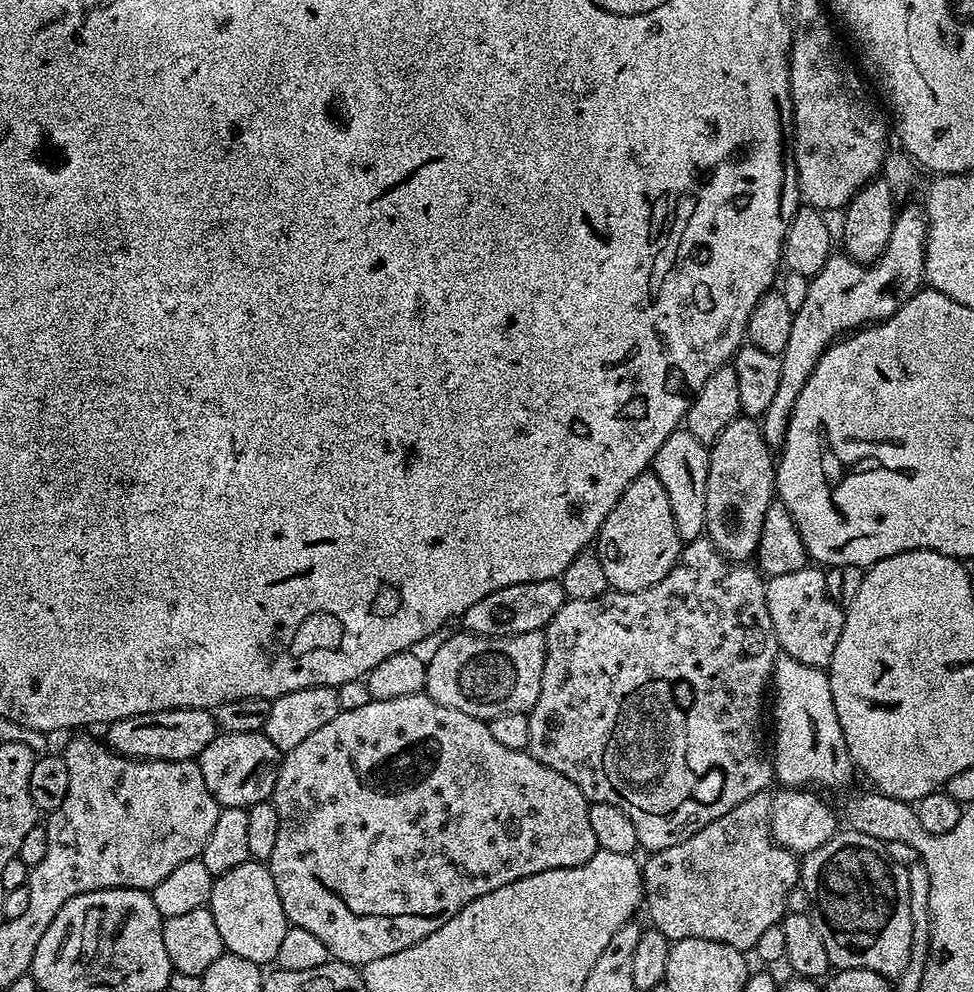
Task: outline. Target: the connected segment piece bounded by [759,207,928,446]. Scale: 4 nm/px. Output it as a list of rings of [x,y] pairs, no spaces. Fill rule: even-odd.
[[[901,207],[896,214],[890,242],[880,259],[875,260],[872,264],[860,264],[857,260],[850,259],[847,254],[834,254],[828,259],[826,266],[822,266],[820,273],[809,279],[806,299],[802,301],[802,306],[798,306],[798,310],[792,313],[790,338],[786,342],[786,350],[779,355],[782,379],[778,382],[778,391],[774,393],[770,407],[759,421],[760,429],[769,446],[783,445],[784,435],[788,430],[788,423],[794,410],[794,402],[798,402],[798,394],[802,394],[802,386],[806,386],[806,378],[810,378],[814,366],[818,366],[825,350],[845,334],[851,334],[869,324],[890,319],[914,293],[921,291],[926,280],[924,275],[924,243],[927,240],[928,225],[921,209],[919,207]]]

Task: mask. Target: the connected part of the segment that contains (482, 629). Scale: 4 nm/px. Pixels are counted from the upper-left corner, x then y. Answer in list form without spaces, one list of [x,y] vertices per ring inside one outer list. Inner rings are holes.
[[[543,579],[542,582],[519,583],[488,594],[461,616],[465,631],[477,636],[513,636],[518,633],[541,631],[547,627],[554,614],[567,600],[559,579]]]

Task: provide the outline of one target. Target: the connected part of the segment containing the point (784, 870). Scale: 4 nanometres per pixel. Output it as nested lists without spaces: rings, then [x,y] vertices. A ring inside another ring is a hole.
[[[767,791],[750,794],[750,798],[746,798],[746,802],[734,806],[734,810],[722,814],[722,818],[714,818],[714,822],[710,822],[710,826],[702,826],[702,830],[698,830],[698,834],[690,834],[690,838],[686,838],[686,842],[678,842],[678,846],[666,846],[666,850],[651,853],[647,857],[649,860],[645,859],[642,864],[642,898],[646,903],[646,908],[648,904],[648,916],[652,919],[651,927],[655,931],[661,932],[670,942],[685,940],[686,938],[706,938],[710,942],[722,942],[726,946],[734,946],[739,952],[743,953],[755,949],[758,938],[770,926],[779,924],[784,919],[790,890],[797,888],[800,883],[800,860],[797,853],[790,851],[789,848],[783,848],[774,839],[770,826],[771,817],[772,796]]]

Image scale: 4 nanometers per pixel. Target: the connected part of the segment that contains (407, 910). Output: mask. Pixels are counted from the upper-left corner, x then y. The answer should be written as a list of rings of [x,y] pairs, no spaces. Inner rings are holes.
[[[427,694],[390,698],[389,701],[372,699],[366,706],[362,706],[358,710],[340,711],[334,718],[330,718],[330,722],[326,722],[326,726],[322,726],[322,730],[314,730],[314,734],[310,734],[310,738],[304,739],[299,746],[294,746],[294,750],[283,753],[276,774],[276,785],[272,791],[271,802],[278,812],[278,838],[267,865],[272,872],[274,886],[278,886],[278,898],[282,898],[282,910],[286,910],[289,925],[302,930],[310,930],[310,934],[315,934],[322,941],[322,946],[326,946],[331,959],[357,966],[374,962],[374,958],[386,958],[386,954],[398,954],[398,950],[406,950],[406,946],[414,946],[414,942],[422,942],[422,938],[434,934],[434,930],[438,930],[438,926],[450,922],[450,918],[454,918],[454,914],[458,914],[458,910],[462,910],[470,902],[482,898],[482,894],[490,894],[490,890],[498,890],[498,886],[510,886],[510,882],[518,882],[518,878],[530,878],[530,874],[542,874],[542,870],[582,866],[582,862],[590,862],[590,858],[594,858],[594,854],[598,850],[593,827],[590,826],[590,814],[588,813],[590,802],[584,797],[582,790],[578,790],[578,786],[574,786],[574,782],[570,782],[570,778],[558,774],[558,770],[550,770],[550,766],[542,766],[542,762],[538,762],[525,749],[510,749],[502,746],[490,734],[485,721],[479,720],[477,716],[462,714],[462,710],[442,706],[429,698]]]

